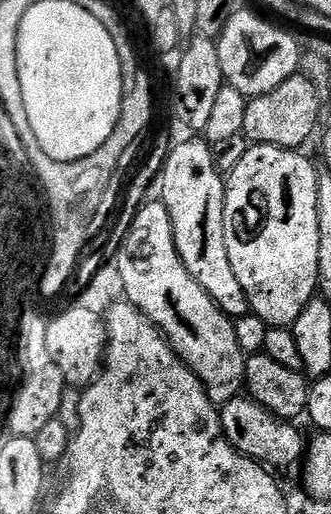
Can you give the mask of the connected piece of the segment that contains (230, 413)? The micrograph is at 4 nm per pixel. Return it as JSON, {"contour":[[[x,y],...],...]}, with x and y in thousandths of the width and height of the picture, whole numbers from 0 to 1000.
{"contour":[[[716,772],[662,794],[665,825],[677,846],[710,877],[728,877],[752,893],[795,901],[813,912],[882,909],[903,903],[924,885],[924,852],[882,819],[834,815],[792,788],[746,772]]]}

